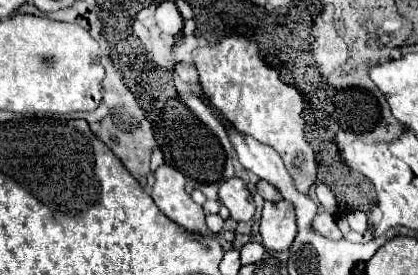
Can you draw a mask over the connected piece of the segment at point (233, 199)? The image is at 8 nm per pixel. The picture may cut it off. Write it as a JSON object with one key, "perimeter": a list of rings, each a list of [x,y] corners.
{"perimeter":[[[228,179],[222,183],[218,195],[220,201],[230,209],[230,217],[234,221],[250,221],[254,217],[256,205],[242,179]]]}

